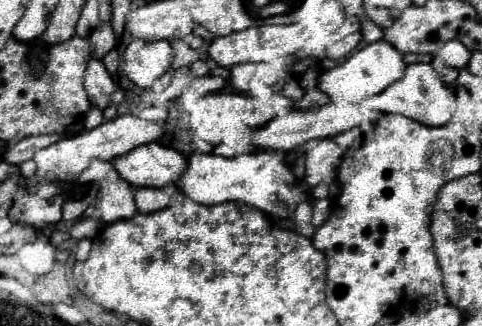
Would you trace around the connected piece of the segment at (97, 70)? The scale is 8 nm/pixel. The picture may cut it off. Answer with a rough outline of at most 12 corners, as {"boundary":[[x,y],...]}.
{"boundary":[[102,60],[86,70],[90,104],[102,110],[112,104],[117,87]]}

